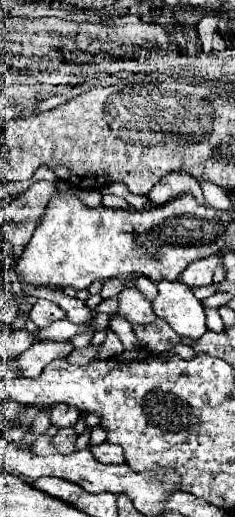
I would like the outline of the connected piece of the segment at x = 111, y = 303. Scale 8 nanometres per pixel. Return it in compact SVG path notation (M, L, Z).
M117 295L108 298L107 300L102 300L101 303L93 309L93 312L95 312L96 314L100 314L100 313L115 314L117 313L118 305L119 303L118 303L118 295Z

